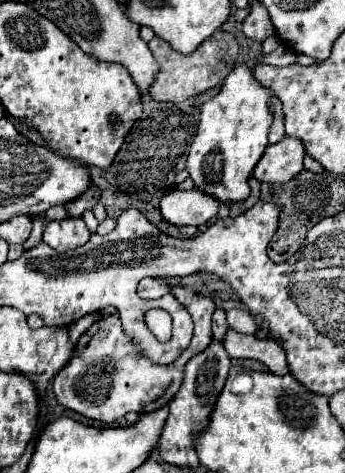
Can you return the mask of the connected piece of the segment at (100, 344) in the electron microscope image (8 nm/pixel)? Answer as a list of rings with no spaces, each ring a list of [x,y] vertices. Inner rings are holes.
[[[177,288],[173,296],[187,308],[193,316],[195,334],[189,348],[171,364],[159,366],[143,358],[133,350],[129,338],[123,332],[121,320],[117,316],[105,316],[97,320],[77,342],[73,358],[69,364],[53,378],[55,398],[61,406],[83,414],[87,418],[113,424],[123,418],[127,412],[153,412],[163,408],[179,390],[183,380],[183,366],[193,358],[193,354],[207,348],[211,342],[211,314],[215,310],[215,302],[207,296],[199,296],[187,288]]]

